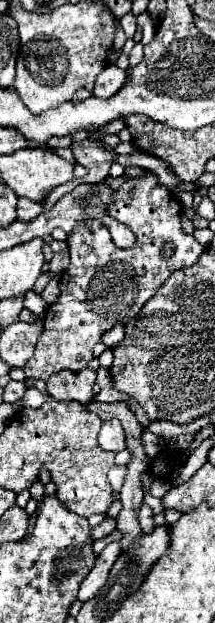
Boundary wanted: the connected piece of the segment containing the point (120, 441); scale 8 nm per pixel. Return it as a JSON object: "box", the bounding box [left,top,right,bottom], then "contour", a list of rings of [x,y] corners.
{"box":[99,419,125,453],"contour":[[[109,419],[103,423],[99,431],[99,445],[105,451],[113,451],[113,453],[125,449],[125,435],[123,435],[123,427],[119,419]]]}

